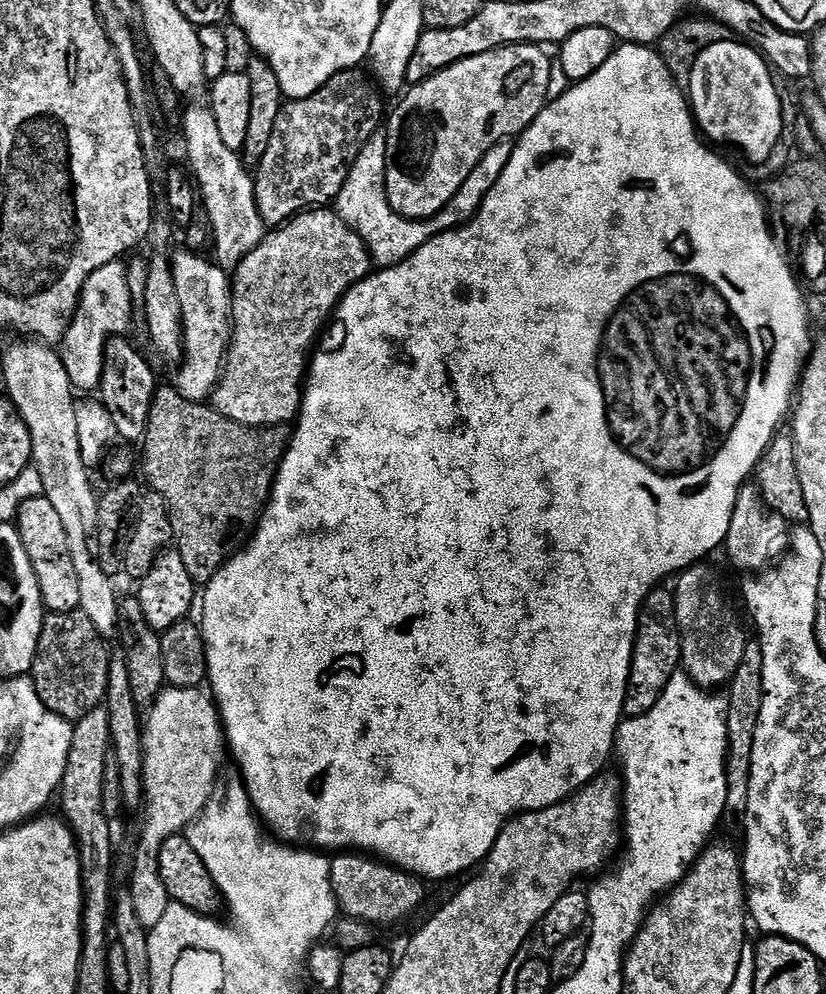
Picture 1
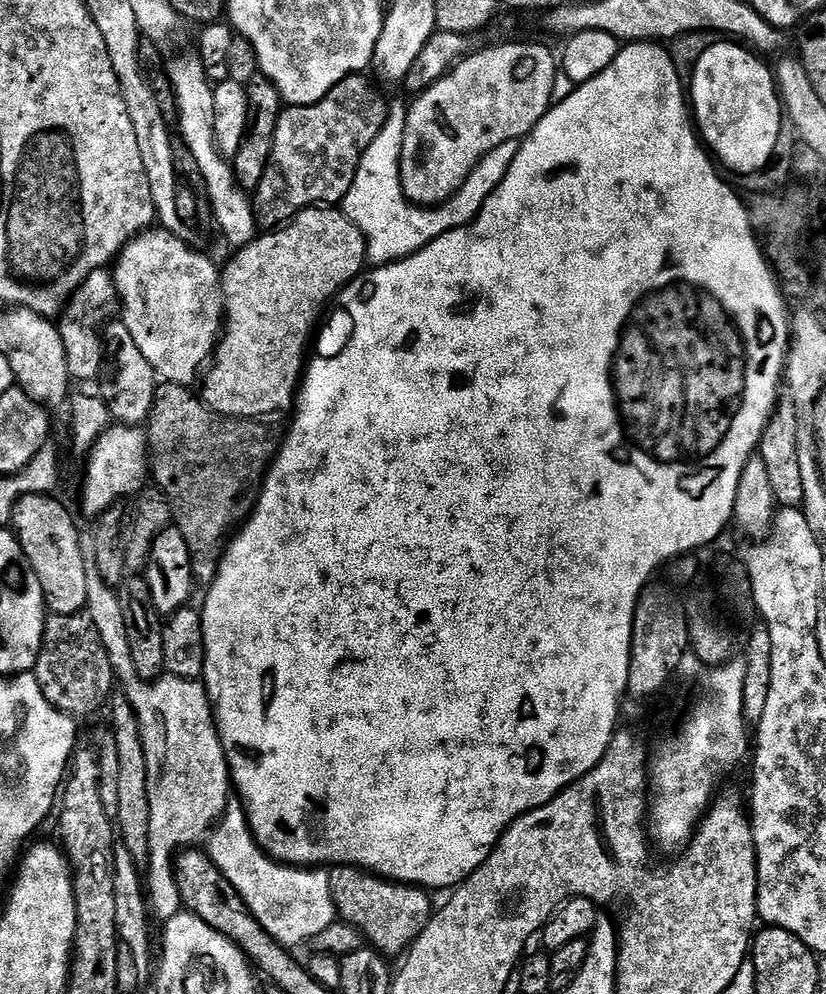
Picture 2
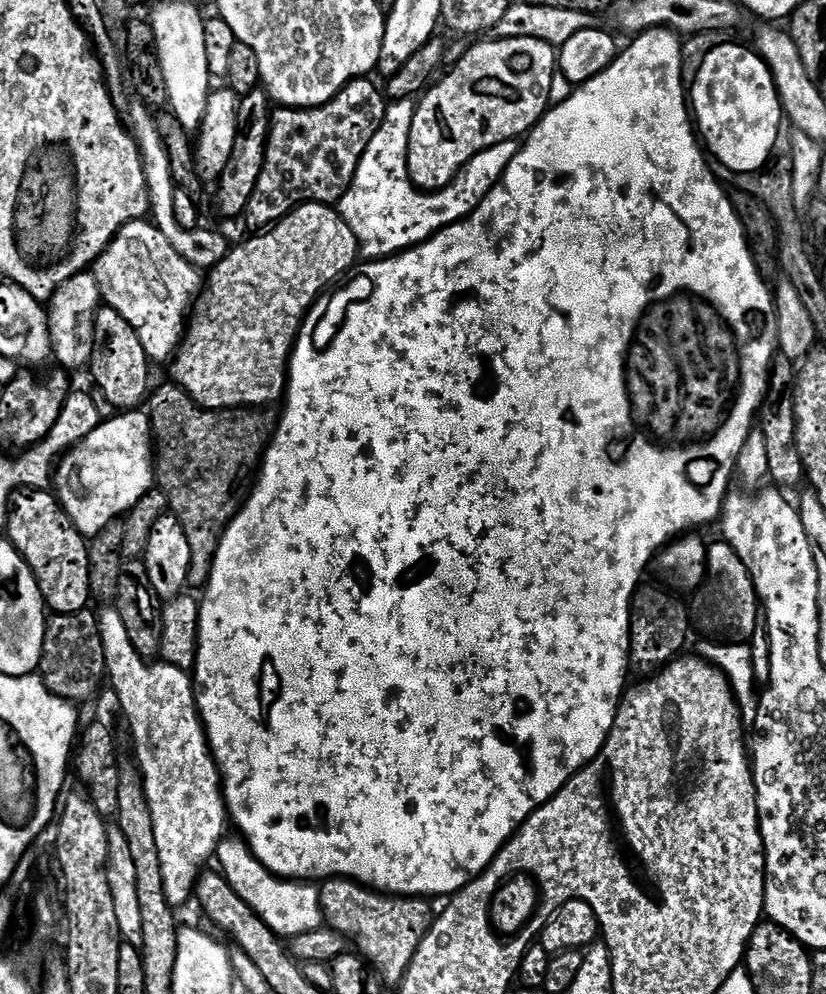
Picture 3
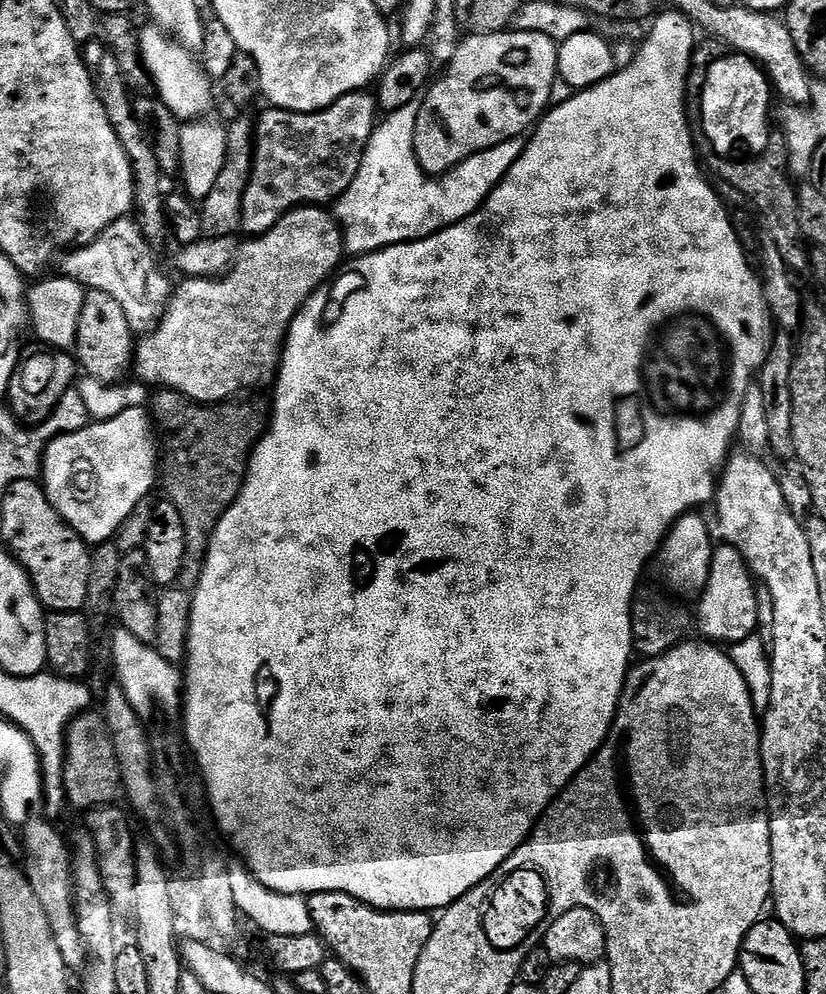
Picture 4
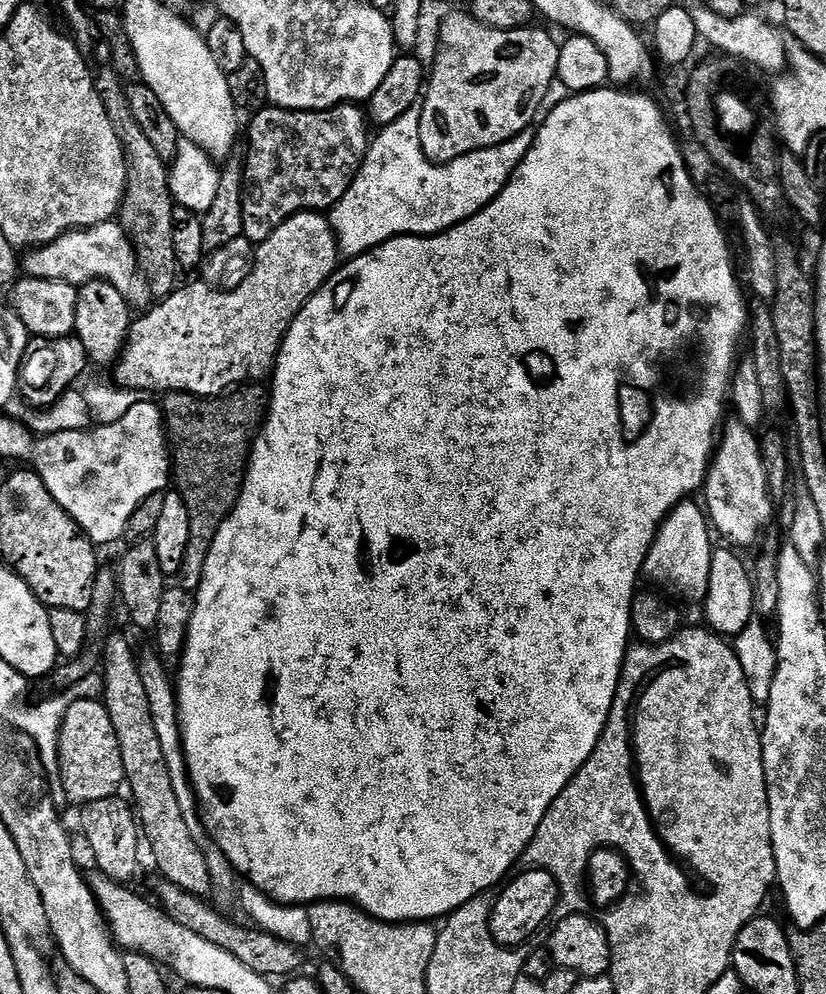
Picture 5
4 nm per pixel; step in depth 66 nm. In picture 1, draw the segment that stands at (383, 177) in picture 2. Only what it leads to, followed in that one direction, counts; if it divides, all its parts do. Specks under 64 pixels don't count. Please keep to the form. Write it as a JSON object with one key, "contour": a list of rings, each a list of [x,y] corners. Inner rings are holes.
{"contour":[[[377,134],[361,150],[360,157],[357,158],[352,167],[352,173],[348,176],[346,186],[334,202],[335,211],[339,212],[341,218],[364,239],[364,244],[371,252],[373,261],[380,268],[392,268],[396,264],[401,264],[403,260],[411,258],[419,248],[437,234],[450,232],[474,219],[484,199],[502,178],[502,170],[506,170],[506,162],[510,162],[513,147],[512,140],[504,140],[498,146],[494,146],[486,154],[486,158],[482,158],[474,174],[470,174],[460,193],[437,216],[430,220],[408,220],[395,212],[388,201],[386,186],[388,142],[383,135]]]}

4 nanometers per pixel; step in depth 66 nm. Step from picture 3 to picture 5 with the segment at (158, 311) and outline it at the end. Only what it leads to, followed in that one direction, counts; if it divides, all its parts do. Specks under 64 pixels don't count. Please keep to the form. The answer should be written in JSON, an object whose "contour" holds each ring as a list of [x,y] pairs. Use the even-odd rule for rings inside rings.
{"contour":[[[115,219],[98,222],[89,228],[76,228],[73,232],[54,238],[54,242],[25,251],[22,256],[22,272],[25,277],[33,280],[66,282],[73,286],[90,280],[105,280],[114,286],[114,290],[118,290],[118,294],[126,297],[129,305],[147,305],[150,300],[148,280],[140,270],[136,252],[124,227]]]}

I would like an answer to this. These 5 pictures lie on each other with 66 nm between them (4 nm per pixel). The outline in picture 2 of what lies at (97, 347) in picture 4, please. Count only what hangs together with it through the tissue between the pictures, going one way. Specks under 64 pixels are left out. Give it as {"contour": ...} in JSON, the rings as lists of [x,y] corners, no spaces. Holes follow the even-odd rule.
{"contour":[[[109,322],[102,329],[104,367],[98,377],[98,395],[108,407],[111,419],[120,426],[147,425],[148,415],[154,406],[158,377],[146,362],[142,350],[134,343],[130,330],[122,322]]]}

